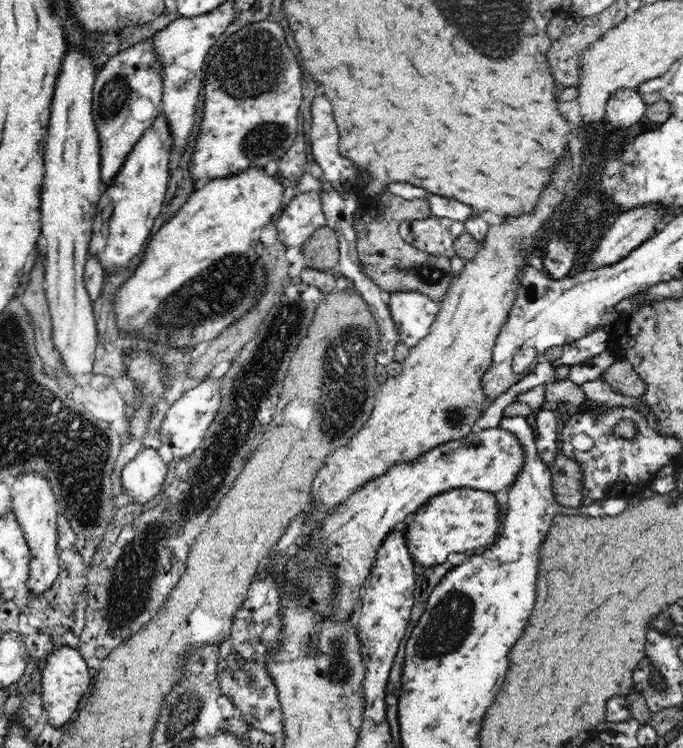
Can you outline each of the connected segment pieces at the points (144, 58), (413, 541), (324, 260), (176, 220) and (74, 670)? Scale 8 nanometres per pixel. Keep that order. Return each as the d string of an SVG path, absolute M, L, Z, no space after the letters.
M148 37L132 48L116 53L103 64L100 72L96 74L96 80L93 81L92 120L93 126L96 126L98 142L100 142L100 180L101 186L105 188L108 188L112 180L118 176L128 154L132 152L145 129L152 126L157 114L162 111L162 82L151 41L152 37Z
M462 487L433 496L416 510L414 521L410 522L405 531L406 546L409 554L412 555L413 562L419 562L422 567L434 566L446 562L446 557L452 552L466 552L466 550L474 550L480 546L492 544L494 538L498 536L498 528L501 524L498 511L498 500L494 493L488 491Z
M328 226L318 228L308 236L301 248L306 267L315 270L335 270L339 262L339 241L334 230Z
M248 168L248 170L240 173L239 176L211 180L208 181L208 184L199 186L194 191L194 194L190 196L190 200L184 204L184 208L180 208L180 212L153 235L152 241L146 248L146 256L144 256L144 260L136 269L134 275L116 290L112 301L114 301L117 317L117 334L121 334L123 338L130 338L131 336L135 343L140 340L150 340L150 342L158 342L158 344L172 345L172 347L178 347L178 349L193 349L194 346L204 342L204 340L214 340L226 326L230 326L238 318L242 318L242 314L248 314L246 308L250 310L256 304L256 300L262 294L262 290L265 289L266 283L266 271L261 259L255 254L255 248L258 246L258 242L261 242L260 233L262 232L262 227L274 220L274 214L282 206L282 199L288 194L290 193L284 188L278 177L276 175L269 176L263 168Z
M60 646L58 650L54 650L45 666L42 672L43 707L48 712L48 723L58 729L72 720L75 712L79 710L79 703L90 693L90 671L84 657L70 646Z

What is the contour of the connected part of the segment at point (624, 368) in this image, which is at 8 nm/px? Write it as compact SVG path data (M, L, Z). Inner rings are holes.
M616 360L612 366L609 366L602 372L602 381L614 387L616 393L626 394L634 398L640 398L646 393L646 383L640 379L632 364L627 360Z

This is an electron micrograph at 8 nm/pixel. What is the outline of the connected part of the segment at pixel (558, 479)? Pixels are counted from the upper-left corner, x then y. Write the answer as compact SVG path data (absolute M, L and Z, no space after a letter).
M560 452L549 466L551 483L556 500L565 507L580 508L581 502L581 474L576 461L569 459Z

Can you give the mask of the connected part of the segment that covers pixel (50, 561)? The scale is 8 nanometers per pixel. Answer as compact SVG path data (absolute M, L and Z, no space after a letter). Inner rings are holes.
M20 474L10 483L12 489L11 511L16 515L16 520L22 527L30 551L27 586L30 594L40 594L52 586L52 582L58 578L58 572L60 572L60 560L56 554L59 503L54 498L52 487L46 482L46 476Z

